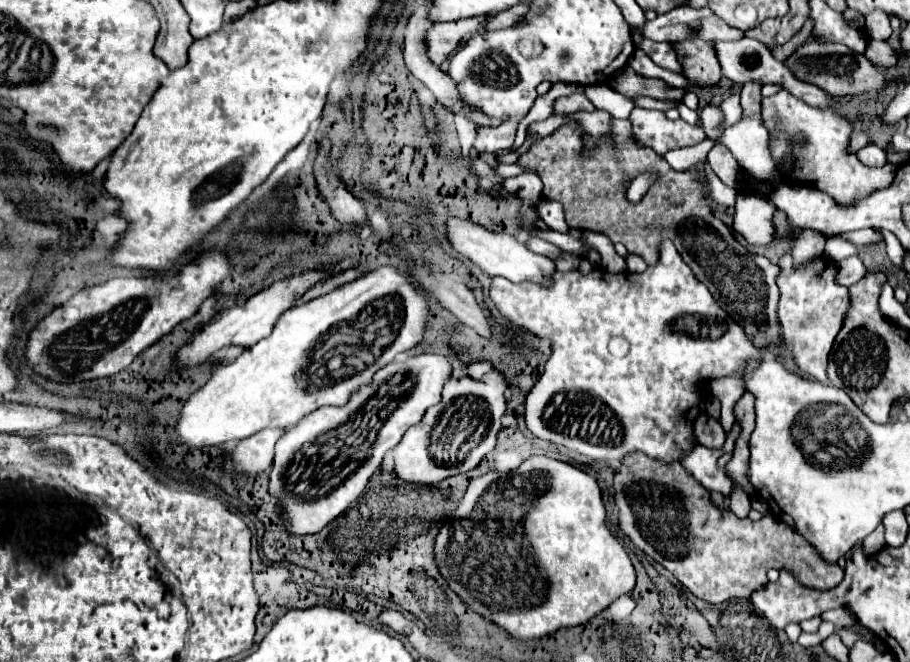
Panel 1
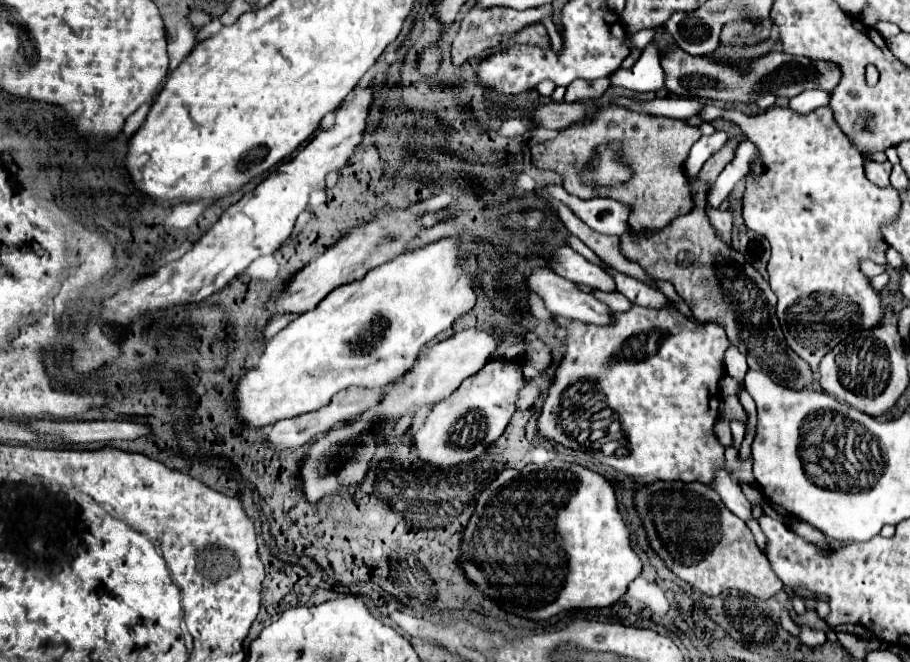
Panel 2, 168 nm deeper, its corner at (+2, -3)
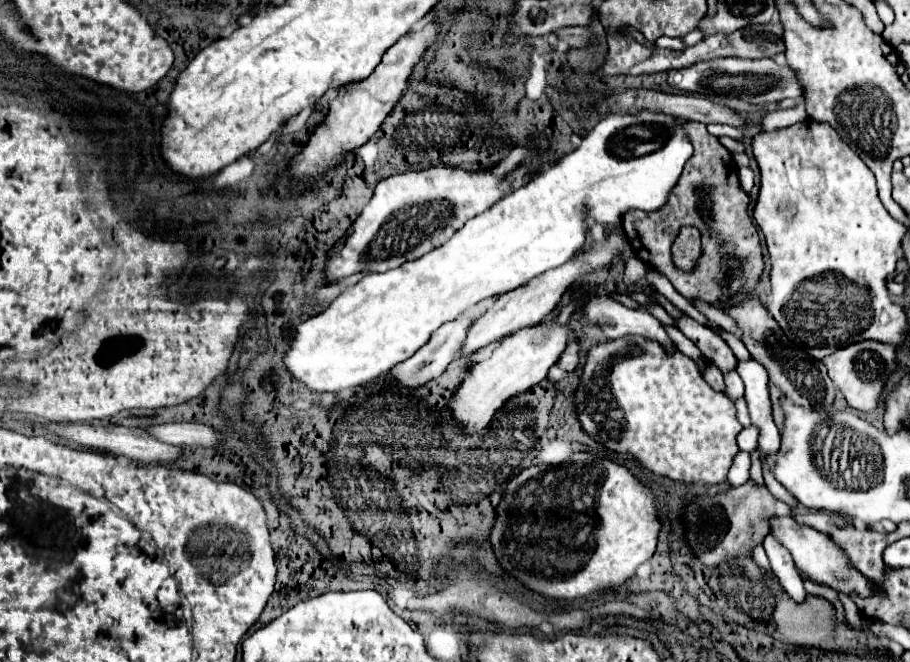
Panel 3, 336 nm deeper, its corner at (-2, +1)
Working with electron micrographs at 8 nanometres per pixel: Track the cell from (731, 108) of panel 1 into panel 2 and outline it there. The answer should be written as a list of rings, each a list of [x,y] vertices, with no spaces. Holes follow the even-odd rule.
[[[716,129],[712,135],[702,135],[694,145],[692,145],[692,149],[690,149],[690,155],[688,155],[688,159],[686,159],[686,175],[688,177],[694,177],[700,169],[702,169],[702,165],[706,163],[706,159],[712,155],[712,153],[716,153],[722,145],[724,145],[724,141],[728,139],[728,135],[726,135],[726,131],[722,131],[722,129]]]

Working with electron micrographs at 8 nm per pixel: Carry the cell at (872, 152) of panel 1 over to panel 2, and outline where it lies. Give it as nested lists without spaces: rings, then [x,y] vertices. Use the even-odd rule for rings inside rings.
[[[866,161],[864,163],[864,169],[866,169],[866,177],[870,181],[874,181],[876,185],[888,185],[888,177],[890,177],[890,171],[892,171],[892,165],[888,161],[884,163],[876,163],[876,161]]]

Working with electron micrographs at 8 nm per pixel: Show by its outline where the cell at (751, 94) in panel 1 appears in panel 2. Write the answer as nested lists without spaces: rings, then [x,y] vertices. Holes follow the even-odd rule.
[[[736,135],[728,139],[724,147],[704,163],[696,179],[690,179],[694,201],[690,213],[676,217],[662,229],[646,233],[626,229],[620,235],[620,253],[626,259],[636,261],[652,279],[670,281],[698,321],[720,321],[732,345],[736,345],[746,357],[750,369],[766,373],[772,381],[788,385],[790,389],[812,387],[812,371],[808,369],[808,363],[796,357],[784,341],[784,333],[776,317],[776,295],[768,281],[738,249],[724,243],[706,213],[706,195],[726,163],[732,161],[734,149],[742,137],[744,135]]]

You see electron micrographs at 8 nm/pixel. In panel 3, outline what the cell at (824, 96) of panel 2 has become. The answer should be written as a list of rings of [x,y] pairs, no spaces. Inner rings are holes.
[[[800,101],[796,107],[792,109],[778,109],[778,111],[772,111],[772,113],[766,113],[764,115],[764,121],[762,121],[762,129],[764,131],[774,131],[774,129],[782,129],[782,127],[790,127],[794,123],[802,123],[806,121],[808,115],[804,113],[804,103]]]

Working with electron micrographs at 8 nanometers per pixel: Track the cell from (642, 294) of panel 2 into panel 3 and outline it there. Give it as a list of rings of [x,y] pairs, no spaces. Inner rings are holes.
[[[684,315],[682,319],[678,319],[676,321],[676,327],[688,337],[688,339],[692,339],[694,343],[696,343],[696,347],[708,357],[708,359],[712,359],[718,367],[720,367],[720,371],[722,373],[726,373],[726,371],[730,371],[730,369],[736,369],[736,357],[734,357],[734,353],[732,353],[732,349],[712,331],[712,329],[708,329],[708,327],[704,327],[704,325],[700,325],[700,323],[696,323],[692,317],[688,317],[688,315]]]

